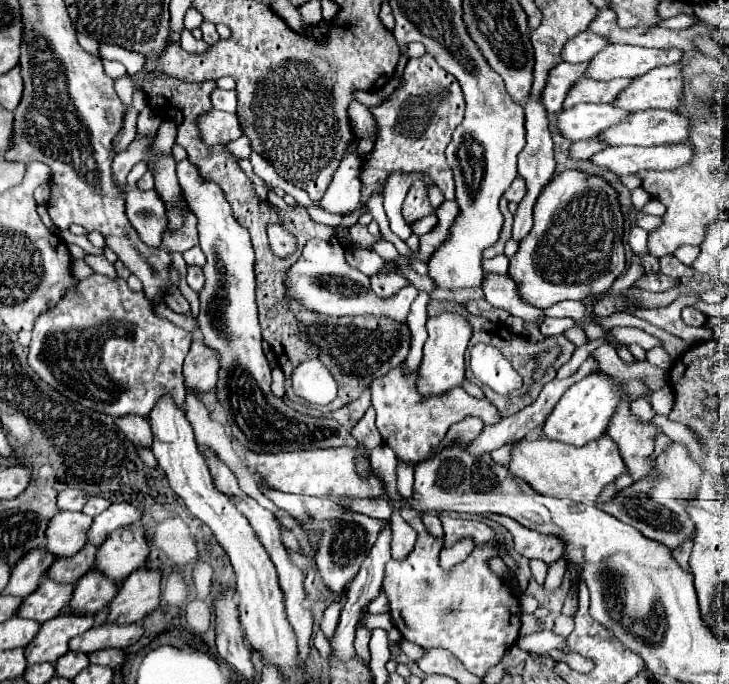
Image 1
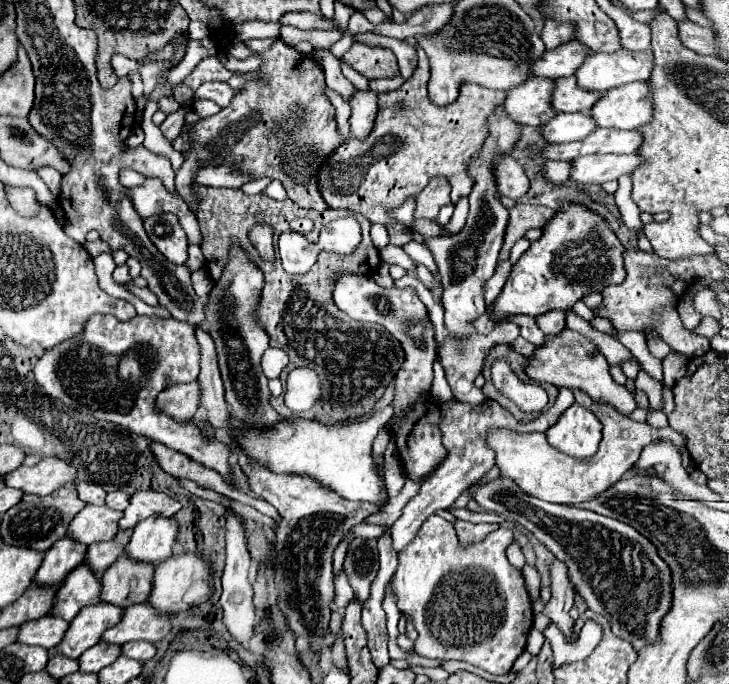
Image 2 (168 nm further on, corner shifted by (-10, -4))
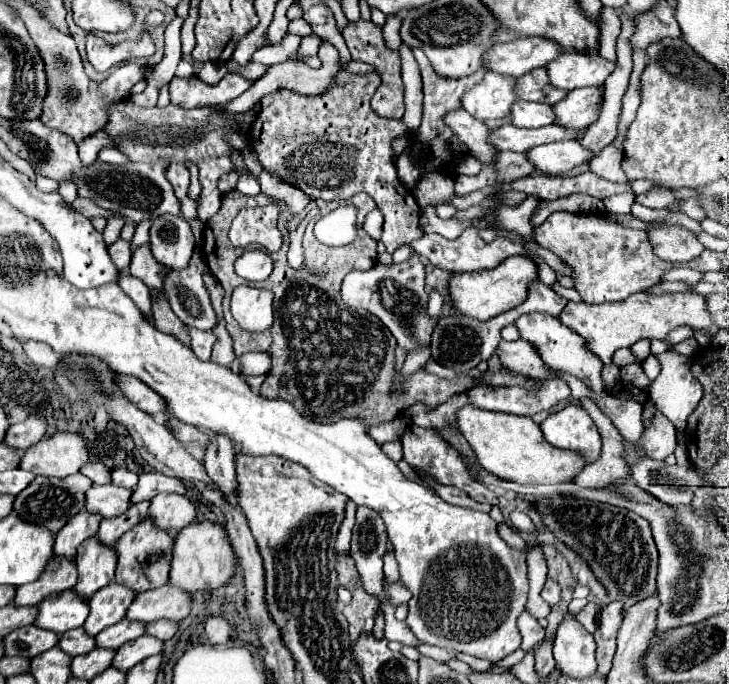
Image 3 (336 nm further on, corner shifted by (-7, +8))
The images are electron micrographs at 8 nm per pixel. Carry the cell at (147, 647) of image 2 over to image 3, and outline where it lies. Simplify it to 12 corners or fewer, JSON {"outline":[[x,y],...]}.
{"outline":[[157,620],[147,624],[147,634],[169,640],[179,630],[179,622]]}

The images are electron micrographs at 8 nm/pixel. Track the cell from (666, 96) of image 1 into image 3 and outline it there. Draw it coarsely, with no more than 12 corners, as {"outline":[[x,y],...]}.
{"outline":[[577,88],[551,108],[557,126],[583,128],[601,112],[599,88]]}

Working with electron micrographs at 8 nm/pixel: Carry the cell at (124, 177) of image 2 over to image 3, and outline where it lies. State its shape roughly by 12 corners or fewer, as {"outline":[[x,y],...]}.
{"outline":[[101,148],[97,158],[109,164],[127,164],[117,148]]}

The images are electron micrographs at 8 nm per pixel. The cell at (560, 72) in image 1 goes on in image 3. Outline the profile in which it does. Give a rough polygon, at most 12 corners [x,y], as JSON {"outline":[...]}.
{"outline":[[485,72],[461,104],[477,120],[509,116],[511,76]]}

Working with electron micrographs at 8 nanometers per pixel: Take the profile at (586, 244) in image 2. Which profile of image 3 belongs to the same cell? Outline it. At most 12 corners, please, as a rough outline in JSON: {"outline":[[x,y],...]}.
{"outline":[[511,256],[451,276],[451,308],[481,322],[523,304],[537,266]]}

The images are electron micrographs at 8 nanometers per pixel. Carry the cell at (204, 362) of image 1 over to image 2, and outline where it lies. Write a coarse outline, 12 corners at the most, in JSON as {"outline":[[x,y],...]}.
{"outline":[[198,380],[158,394],[156,406],[186,422],[198,410]]}

